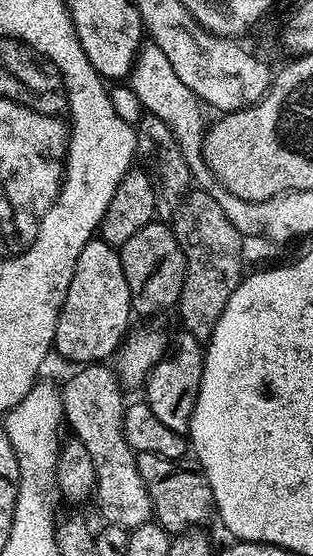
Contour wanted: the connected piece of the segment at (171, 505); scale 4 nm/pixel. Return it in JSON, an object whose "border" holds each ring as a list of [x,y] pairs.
{"border":[[[138,454],[138,471],[144,480],[144,484],[150,493],[150,501],[154,503],[156,511],[156,520],[166,530],[169,530],[171,535],[177,536],[183,532],[189,531],[191,528],[201,527],[202,521],[205,520],[209,514],[212,514],[212,507],[214,504],[214,497],[212,496],[212,488],[208,484],[206,475],[202,473],[201,469],[193,468],[189,470],[188,467],[182,466],[181,461],[172,458],[161,458],[155,454]]]}

